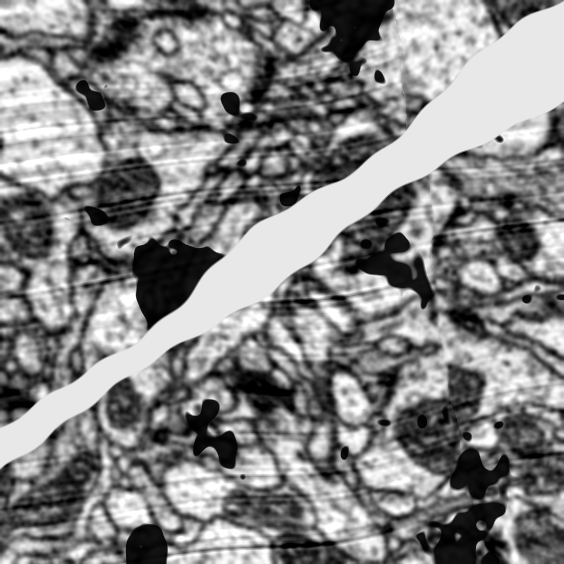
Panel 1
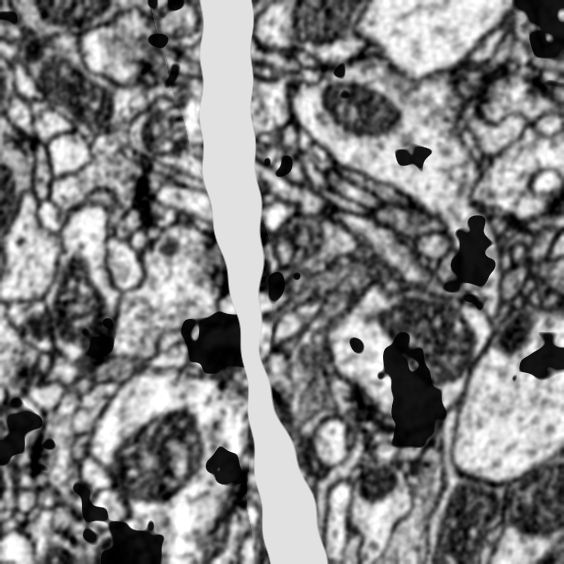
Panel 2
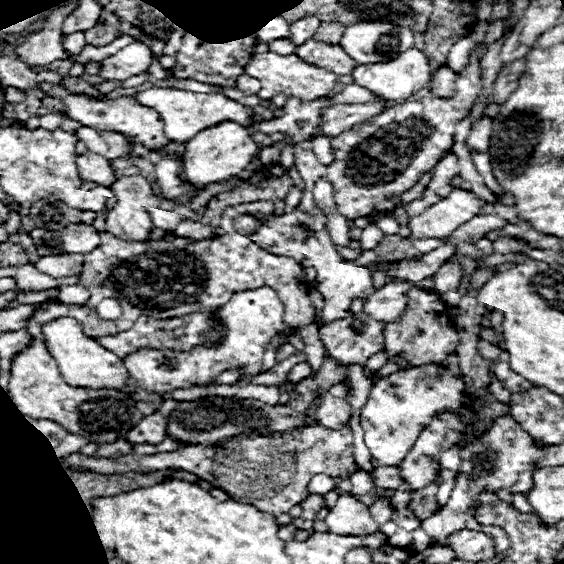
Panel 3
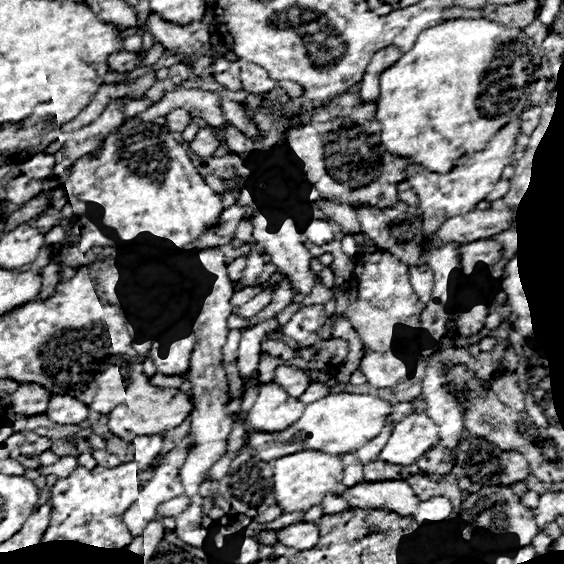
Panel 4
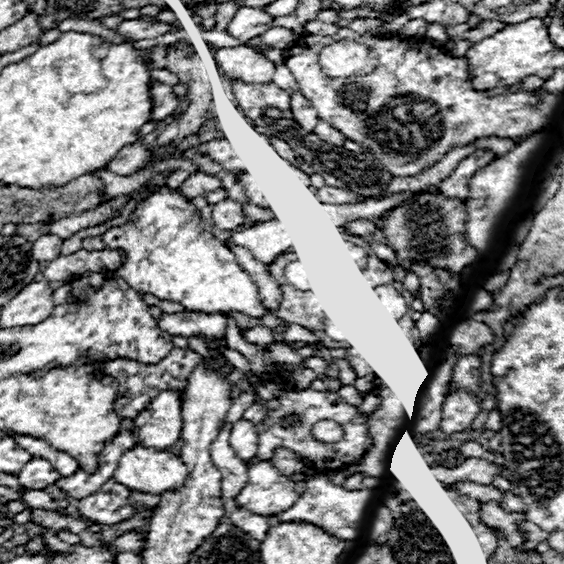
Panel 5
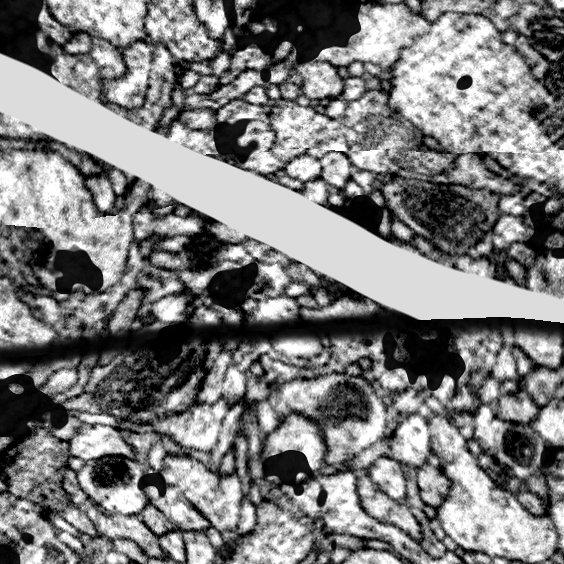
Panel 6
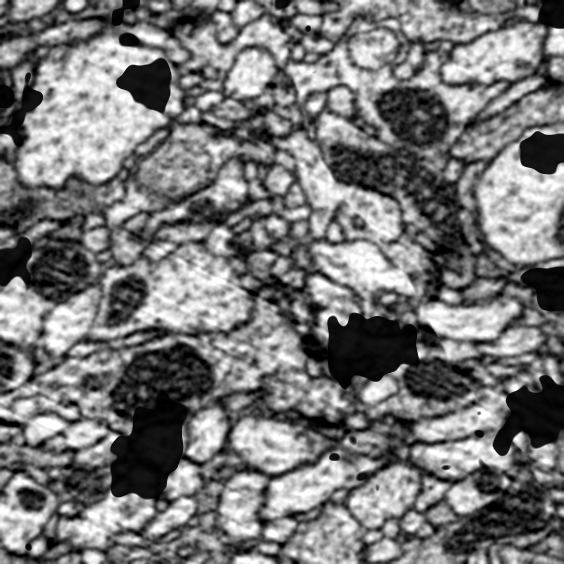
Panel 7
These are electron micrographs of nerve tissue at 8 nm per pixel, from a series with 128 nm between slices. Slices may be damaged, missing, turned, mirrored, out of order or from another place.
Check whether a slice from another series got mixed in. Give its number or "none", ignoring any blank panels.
none

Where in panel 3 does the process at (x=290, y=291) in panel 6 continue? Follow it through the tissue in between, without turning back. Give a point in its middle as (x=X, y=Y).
(x=208, y=421)

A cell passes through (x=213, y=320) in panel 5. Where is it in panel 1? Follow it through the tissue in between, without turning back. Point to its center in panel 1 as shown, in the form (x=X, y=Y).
(x=398, y=347)

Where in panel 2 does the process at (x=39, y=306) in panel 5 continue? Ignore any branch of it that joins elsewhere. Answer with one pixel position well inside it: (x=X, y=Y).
(x=329, y=445)

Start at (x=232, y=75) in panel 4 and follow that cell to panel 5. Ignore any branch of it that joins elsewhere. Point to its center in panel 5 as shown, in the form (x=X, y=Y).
(x=303, y=113)

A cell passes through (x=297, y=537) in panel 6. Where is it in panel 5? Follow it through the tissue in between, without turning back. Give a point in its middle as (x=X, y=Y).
(x=228, y=560)

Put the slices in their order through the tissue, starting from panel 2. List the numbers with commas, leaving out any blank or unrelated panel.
2, 1, 4, 5, 7, 3, 6

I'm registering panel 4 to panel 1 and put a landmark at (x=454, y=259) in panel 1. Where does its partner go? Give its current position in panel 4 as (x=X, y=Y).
(x=53, y=214)

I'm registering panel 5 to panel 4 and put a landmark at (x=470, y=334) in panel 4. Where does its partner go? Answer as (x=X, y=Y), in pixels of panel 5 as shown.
(x=467, y=413)

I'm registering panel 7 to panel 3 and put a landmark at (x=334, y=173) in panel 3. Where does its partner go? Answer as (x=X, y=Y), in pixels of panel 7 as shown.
(x=387, y=387)

